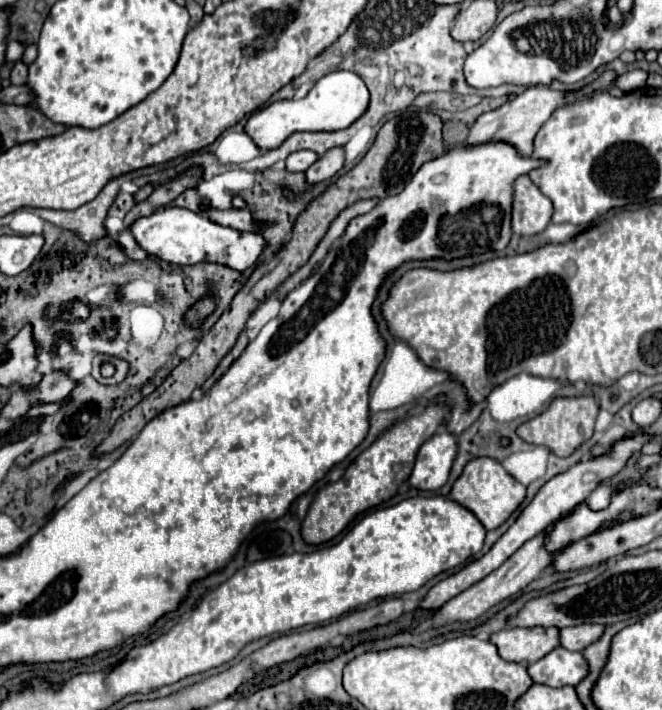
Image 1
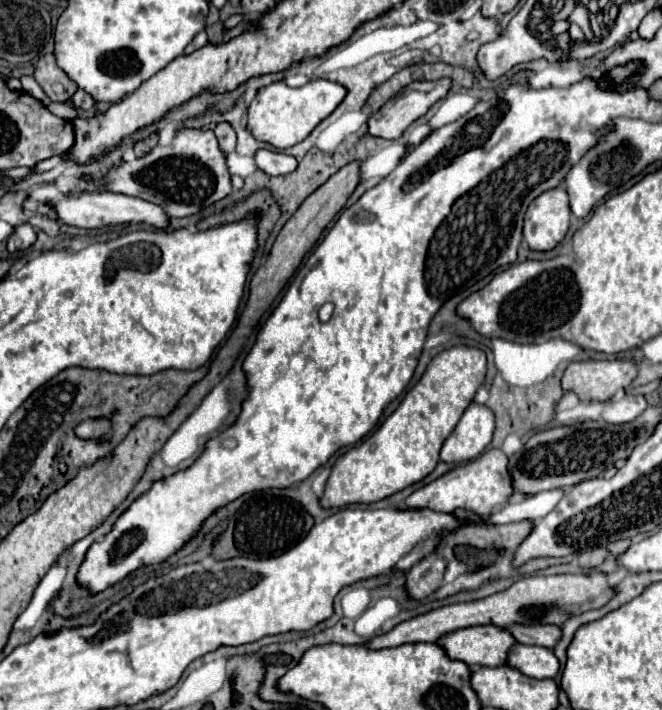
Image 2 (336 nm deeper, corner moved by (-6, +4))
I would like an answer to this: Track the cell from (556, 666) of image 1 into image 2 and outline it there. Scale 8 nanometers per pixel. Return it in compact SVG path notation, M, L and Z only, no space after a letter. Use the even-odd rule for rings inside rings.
M514 644L508 650L506 664L520 670L522 674L530 678L556 678L560 670L558 658L552 654L552 650L542 648L542 646L524 646L524 644Z

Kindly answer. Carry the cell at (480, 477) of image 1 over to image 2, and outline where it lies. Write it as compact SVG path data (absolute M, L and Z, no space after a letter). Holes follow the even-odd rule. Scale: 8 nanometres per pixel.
M490 448L478 458L460 464L444 476L436 478L434 482L418 488L404 500L404 504L408 508L428 508L434 512L454 512L456 508L466 508L476 514L488 516L494 506L506 504L512 498L512 480L508 478L506 464L508 456L504 456L504 452L498 448Z

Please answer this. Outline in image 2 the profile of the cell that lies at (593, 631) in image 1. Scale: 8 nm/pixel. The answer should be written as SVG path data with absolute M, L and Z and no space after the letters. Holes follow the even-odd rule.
M512 624L506 628L512 638L520 644L534 644L534 646L544 646L550 648L560 640L560 628L558 626L524 626L524 624Z

